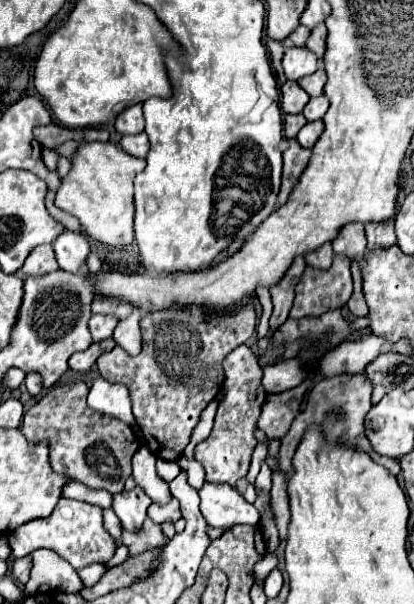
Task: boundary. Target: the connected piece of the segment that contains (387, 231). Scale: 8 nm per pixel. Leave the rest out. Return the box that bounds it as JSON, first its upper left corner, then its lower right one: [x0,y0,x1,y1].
[365,220,397,252]

